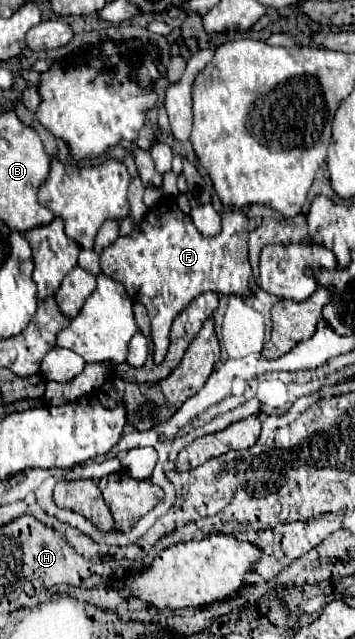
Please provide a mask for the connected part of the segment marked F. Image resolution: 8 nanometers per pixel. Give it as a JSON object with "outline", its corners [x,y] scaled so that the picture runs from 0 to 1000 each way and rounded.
{"outline":[[[465,308],[448,318],[437,318],[420,333],[403,343],[403,352],[375,358],[369,368],[335,371],[318,383],[285,393],[285,421],[313,437],[330,437],[346,443],[358,462],[375,471],[392,471],[414,480],[420,499],[425,499],[425,531],[431,531],[431,565],[448,571],[470,552],[476,543],[476,515],[487,499],[566,459],[600,455],[611,462],[701,462],[701,433],[707,433],[707,415],[696,405],[696,371],[701,371],[701,343],[690,333],[639,327],[623,333],[628,343],[628,362],[611,371],[572,371],[532,336],[510,333],[499,327],[493,311]]]}

